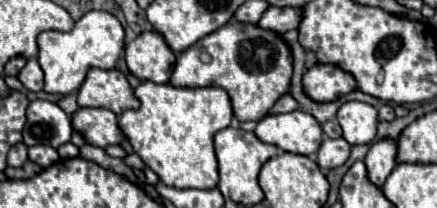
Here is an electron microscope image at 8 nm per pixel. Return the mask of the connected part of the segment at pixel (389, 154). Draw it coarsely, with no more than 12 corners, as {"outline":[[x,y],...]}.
{"outline":[[393,140],[371,144],[365,156],[369,182],[377,188],[395,168]]}

